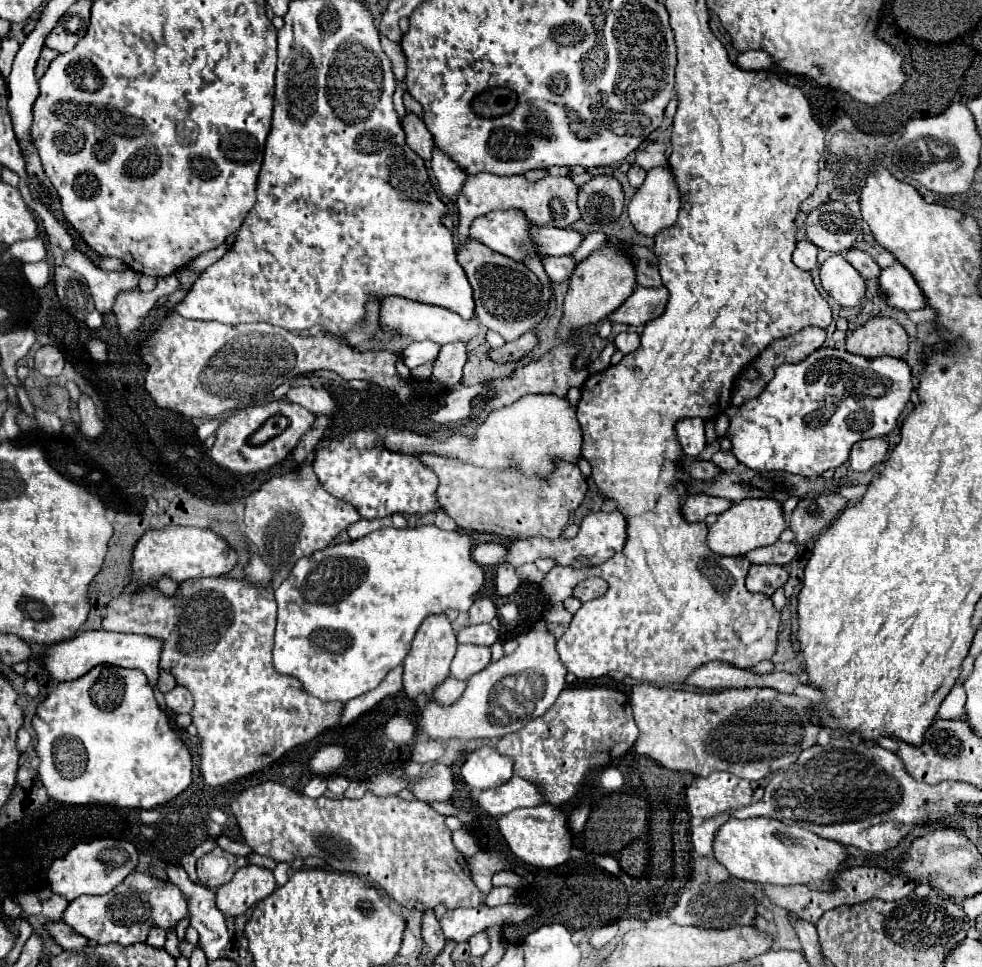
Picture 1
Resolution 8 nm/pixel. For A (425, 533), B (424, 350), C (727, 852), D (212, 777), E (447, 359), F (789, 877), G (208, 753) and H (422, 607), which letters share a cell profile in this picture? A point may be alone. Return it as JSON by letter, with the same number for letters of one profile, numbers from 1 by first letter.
{"A":1,"B":2,"C":3,"D":4,"E":5,"F":3,"G":4,"H":1}

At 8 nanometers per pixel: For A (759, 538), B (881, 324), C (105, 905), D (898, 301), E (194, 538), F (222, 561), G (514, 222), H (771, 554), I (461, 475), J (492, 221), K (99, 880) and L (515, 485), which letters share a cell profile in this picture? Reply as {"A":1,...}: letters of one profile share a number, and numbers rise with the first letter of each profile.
{"A":1,"B":2,"C":3,"D":4,"E":5,"F":5,"G":6,"H":7,"I":8,"J":6,"K":9,"L":8}

